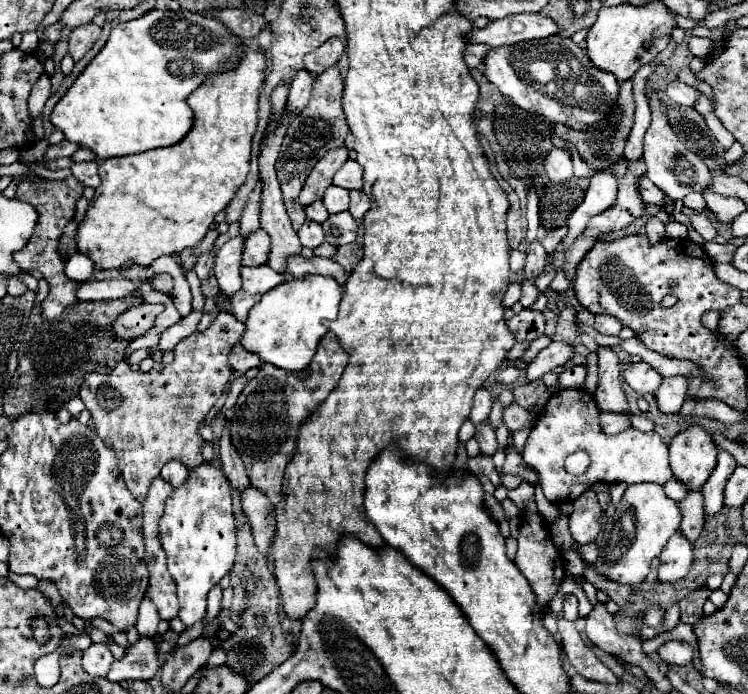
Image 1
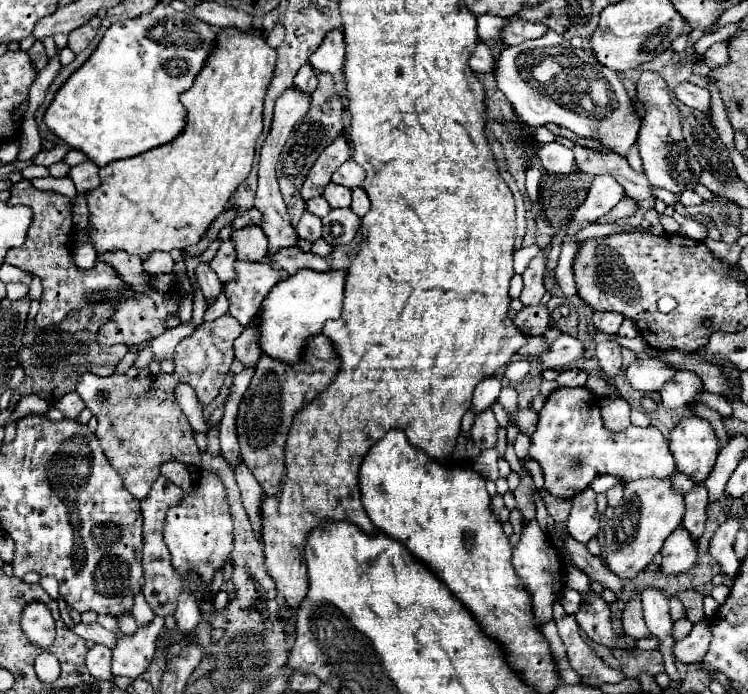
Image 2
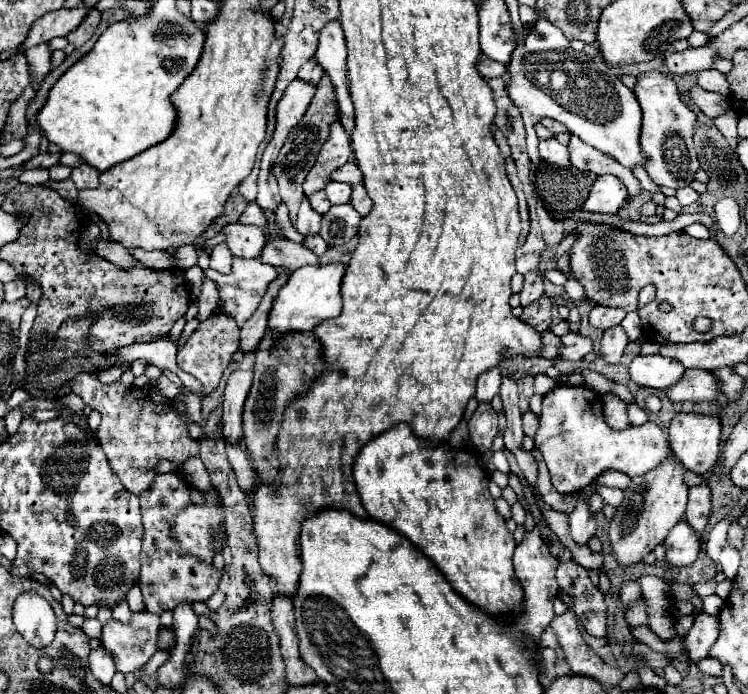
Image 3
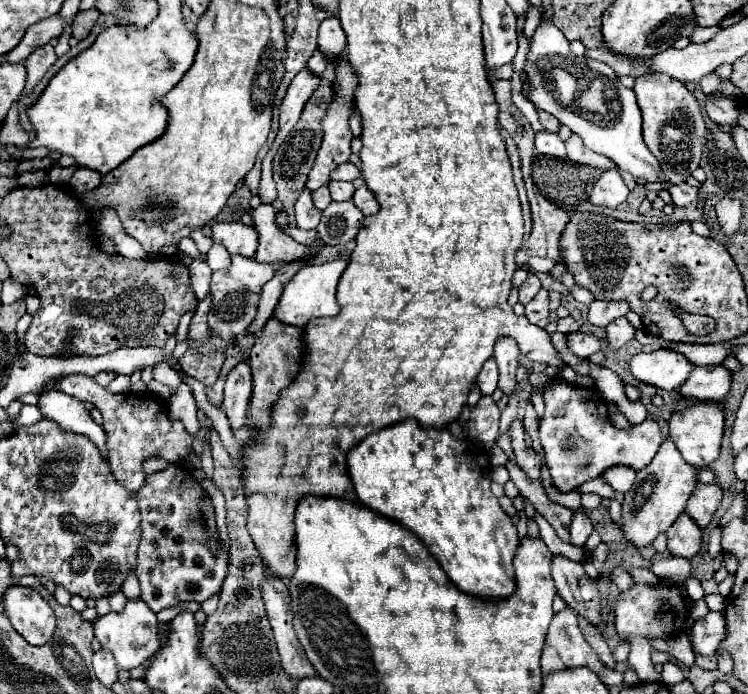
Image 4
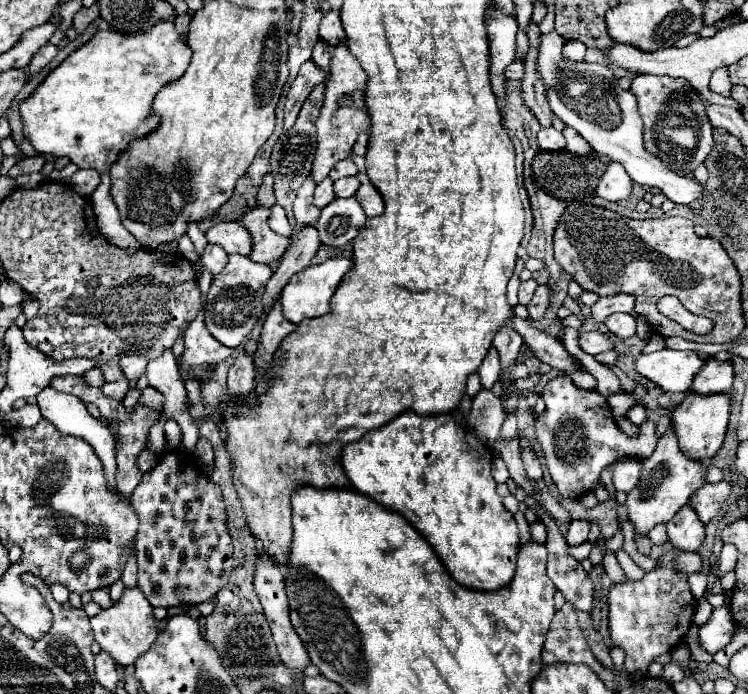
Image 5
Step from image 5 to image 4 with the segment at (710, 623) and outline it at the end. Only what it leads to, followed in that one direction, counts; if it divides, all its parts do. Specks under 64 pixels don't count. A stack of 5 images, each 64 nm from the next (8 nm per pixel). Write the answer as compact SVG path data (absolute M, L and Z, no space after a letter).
M708 612L704 618L696 620L692 630L692 650L694 654L716 654L716 648L726 636L726 620L722 612Z

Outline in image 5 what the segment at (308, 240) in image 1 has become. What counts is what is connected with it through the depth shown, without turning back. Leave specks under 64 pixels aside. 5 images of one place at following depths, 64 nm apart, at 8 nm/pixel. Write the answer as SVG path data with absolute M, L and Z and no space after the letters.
M308 176L306 182L302 184L302 188L296 194L296 200L294 200L294 216L296 216L296 222L298 222L300 228L314 226L316 220L320 218L320 210L312 204L314 188L316 188L316 184L312 182L312 176Z

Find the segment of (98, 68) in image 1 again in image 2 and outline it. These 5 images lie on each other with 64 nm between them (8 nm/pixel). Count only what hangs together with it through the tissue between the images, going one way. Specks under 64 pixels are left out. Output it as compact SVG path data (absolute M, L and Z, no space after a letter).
M158 4L148 12L148 16L112 24L94 54L58 90L44 116L48 128L62 142L84 152L98 166L106 166L114 160L130 158L172 142L186 126L186 108L180 102L180 94L192 88L194 78L204 68L204 60L208 60L212 48L216 46L216 36L218 28L194 16L180 14L170 4Z

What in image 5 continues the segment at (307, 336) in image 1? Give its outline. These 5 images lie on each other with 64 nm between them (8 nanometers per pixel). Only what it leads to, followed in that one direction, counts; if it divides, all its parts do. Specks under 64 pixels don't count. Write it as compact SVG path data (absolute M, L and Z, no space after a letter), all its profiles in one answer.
M330 258L318 266L308 266L306 270L292 276L292 280L284 286L284 292L280 296L284 318L290 320L292 324L300 324L304 318L316 318L316 316L328 314L330 312L330 298L350 268L352 268L352 260Z

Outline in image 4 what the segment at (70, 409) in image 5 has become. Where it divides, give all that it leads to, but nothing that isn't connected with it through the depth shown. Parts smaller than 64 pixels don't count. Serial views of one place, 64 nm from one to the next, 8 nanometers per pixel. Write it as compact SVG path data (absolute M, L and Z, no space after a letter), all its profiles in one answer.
M50 390L50 392L40 396L38 408L42 410L42 414L46 418L54 420L60 428L90 438L100 448L100 452L106 456L106 446L104 446L106 432L102 430L102 426L98 426L90 418L90 412L86 410L86 406L80 400L64 394L64 392Z

